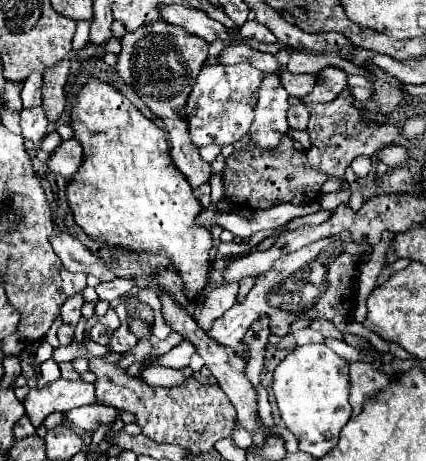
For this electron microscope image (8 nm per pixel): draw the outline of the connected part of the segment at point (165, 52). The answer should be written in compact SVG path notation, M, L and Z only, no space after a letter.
M158 20L154 24L144 24L142 28L128 32L122 38L122 52L118 56L116 72L120 78L136 90L136 94L144 100L144 104L164 122L166 132L170 136L170 158L174 160L176 168L188 176L188 182L194 190L210 180L212 170L210 162L206 162L198 146L192 144L188 134L188 120L186 120L186 100L192 92L192 86L202 70L206 56L208 56L208 42L200 36L192 34L178 34L174 36L168 32L168 24Z

